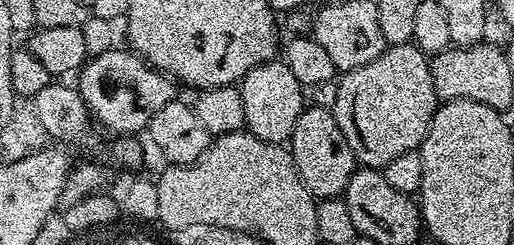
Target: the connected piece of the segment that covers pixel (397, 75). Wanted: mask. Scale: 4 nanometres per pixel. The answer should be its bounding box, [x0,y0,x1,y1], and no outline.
[331,42,439,169]

